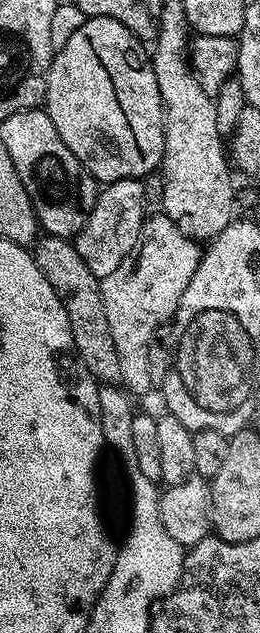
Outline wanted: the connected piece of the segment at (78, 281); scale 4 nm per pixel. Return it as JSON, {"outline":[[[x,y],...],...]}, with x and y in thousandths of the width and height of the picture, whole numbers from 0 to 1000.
{"outline":[[[165,370],[127,385],[123,401],[154,431],[185,438],[185,450],[215,457],[246,488],[262,494],[262,513],[277,520],[277,539],[300,555],[300,566],[342,580],[350,592],[381,603],[438,605],[465,597],[458,564],[431,539],[415,501],[404,499],[392,450],[354,425],[323,419],[323,406],[292,395],[269,378]]]}

